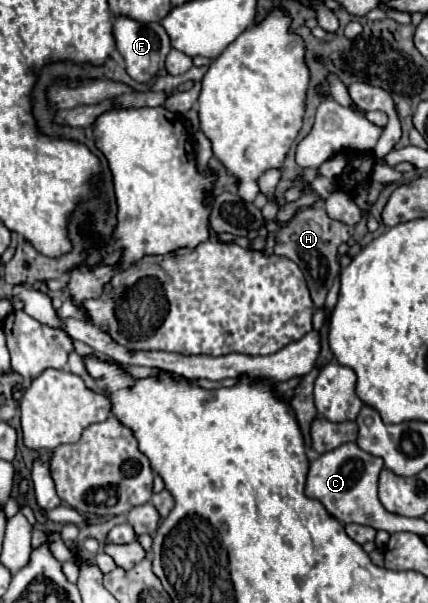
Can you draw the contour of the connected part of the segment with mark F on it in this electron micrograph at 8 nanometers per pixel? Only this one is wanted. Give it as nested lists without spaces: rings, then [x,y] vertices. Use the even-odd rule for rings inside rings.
[[[115,16],[113,20],[113,36],[115,36],[115,48],[121,54],[125,62],[127,74],[137,82],[147,82],[151,76],[155,76],[165,66],[165,56],[169,54],[169,36],[165,28],[159,22],[139,22],[129,16]]]

